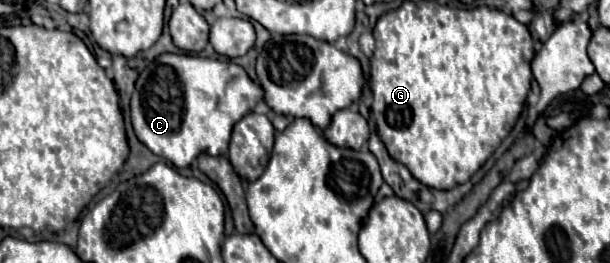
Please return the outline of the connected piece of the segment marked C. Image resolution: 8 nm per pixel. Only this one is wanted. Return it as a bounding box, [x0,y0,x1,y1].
[131,54,263,168]

